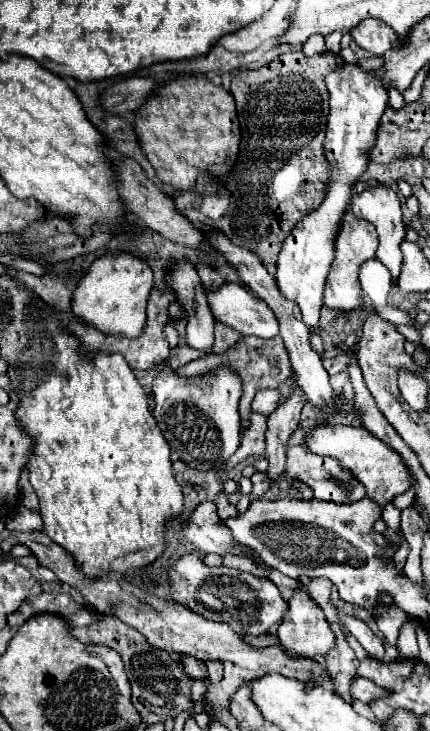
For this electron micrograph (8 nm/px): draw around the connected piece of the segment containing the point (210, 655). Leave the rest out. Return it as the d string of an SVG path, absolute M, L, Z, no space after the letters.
M44 533L20 535L18 543L24 543L28 549L32 549L40 565L54 571L60 581L78 589L82 597L86 599L86 603L90 603L94 609L102 613L116 615L126 625L138 629L154 647L160 647L164 651L178 651L184 655L192 655L196 659L222 661L224 677L220 683L208 683L206 695L230 697L234 691L238 691L242 683L252 681L252 677L264 677L266 673L272 673L272 671L282 673L284 677L290 677L290 679L298 679L302 683L312 681L314 685L322 685L322 681L326 679L328 669L322 665L316 665L316 661L300 661L300 657L288 657L288 653L284 653L280 647L264 647L264 649L252 647L242 639L240 633L232 631L230 625L208 621L178 603L158 599L150 595L148 591L128 583L120 573L104 573L104 577L96 577L96 581L92 581L92 577L84 577L84 573L76 569L76 561L72 561L72 555L64 553L64 549L52 543Z

